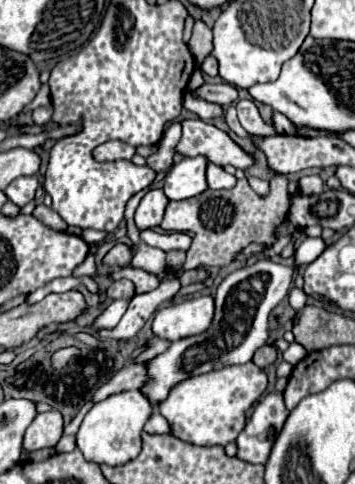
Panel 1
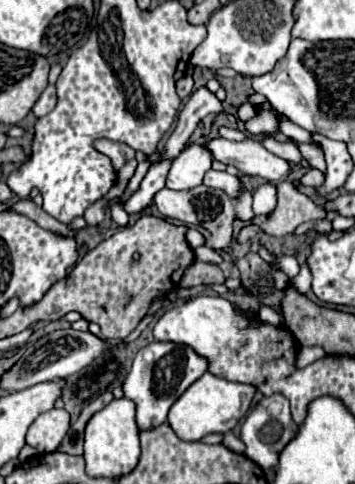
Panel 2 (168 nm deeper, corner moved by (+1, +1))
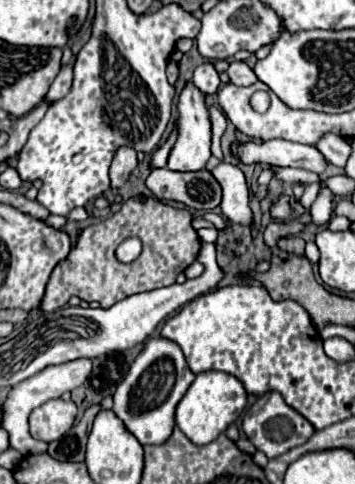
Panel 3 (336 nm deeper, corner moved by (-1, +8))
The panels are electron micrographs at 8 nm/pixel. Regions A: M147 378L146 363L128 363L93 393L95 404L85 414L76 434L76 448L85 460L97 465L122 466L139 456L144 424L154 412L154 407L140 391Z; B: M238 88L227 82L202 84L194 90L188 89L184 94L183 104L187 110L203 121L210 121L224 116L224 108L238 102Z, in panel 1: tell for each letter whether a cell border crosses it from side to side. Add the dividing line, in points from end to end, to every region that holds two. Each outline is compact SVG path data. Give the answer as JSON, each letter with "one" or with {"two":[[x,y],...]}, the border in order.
{"A":{"two":[[139,389],[112,393],[95,403]]},"B":{"two":[[187,92],[201,99],[213,101],[223,108]]}}

